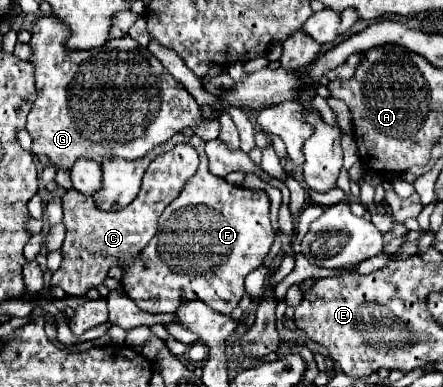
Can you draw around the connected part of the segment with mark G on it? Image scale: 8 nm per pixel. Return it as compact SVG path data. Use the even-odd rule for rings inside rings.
M43 16L37 20L31 36L31 48L35 64L35 84L37 84L37 100L27 118L27 132L33 138L31 152L37 156L49 158L55 166L69 170L81 156L87 160L103 162L109 158L123 160L139 160L149 148L169 140L175 132L191 128L205 142L215 140L221 132L217 120L207 120L201 114L195 98L165 70L165 66L143 46L139 46L133 38L125 36L119 40L107 40L105 48L93 48L85 52L69 52L65 48L65 40L69 40L69 28L57 20L57 16Z

